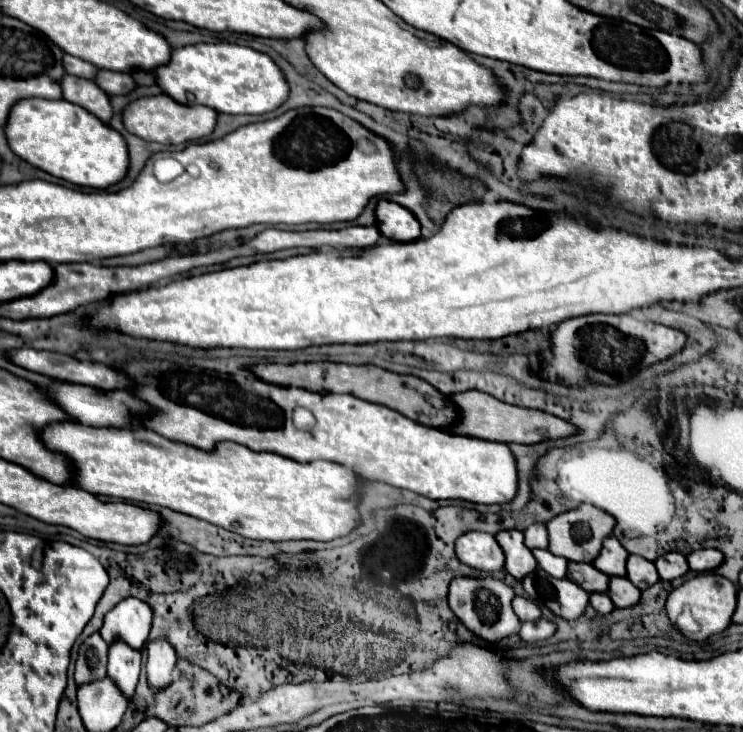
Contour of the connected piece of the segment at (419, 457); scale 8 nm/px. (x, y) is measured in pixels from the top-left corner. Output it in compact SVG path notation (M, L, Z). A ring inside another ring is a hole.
M133 360L119 368L131 374L131 378L139 384L135 396L145 400L157 410L153 418L145 418L145 426L163 434L165 438L187 442L203 450L211 450L221 440L231 440L255 452L277 452L297 462L313 460L341 462L351 466L363 478L405 488L431 500L449 498L473 504L507 504L517 496L519 488L517 460L513 458L513 452L509 450L507 444L485 442L469 436L433 430L431 426L421 426L417 422L409 422L409 418L401 418L401 414L389 410L387 406L377 406L373 402L365 402L349 394L317 394L301 388L281 388L257 378L219 374L213 370L177 366L161 360ZM295 406L309 408L315 414L317 424L311 432L301 432L291 424L291 410Z

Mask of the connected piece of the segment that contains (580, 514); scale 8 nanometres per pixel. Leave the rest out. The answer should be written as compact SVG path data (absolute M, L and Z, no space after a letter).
M581 504L577 510L559 514L557 518L547 522L549 550L571 562L593 562L597 558L597 554L601 552L603 540L611 534L613 526L615 526L615 520L609 514L605 514L603 510L597 510L589 504Z

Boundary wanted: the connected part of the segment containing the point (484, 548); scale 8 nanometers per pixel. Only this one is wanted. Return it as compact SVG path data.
M467 532L459 536L455 542L455 552L463 564L479 572L491 574L503 570L505 566L501 546L497 544L495 536L485 532Z

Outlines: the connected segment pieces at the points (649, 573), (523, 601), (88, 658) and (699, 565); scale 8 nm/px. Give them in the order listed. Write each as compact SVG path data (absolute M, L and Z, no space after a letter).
M629 556L627 560L627 578L641 590L647 590L659 580L659 574L655 570L655 564L641 558L641 556Z
M515 596L515 600L513 600L513 610L515 610L515 614L517 614L517 618L519 618L521 622L525 622L525 620L537 622L537 618L541 618L539 606L537 606L535 602L527 600L527 598L521 598L521 596Z
M99 632L89 636L81 644L77 664L75 664L77 686L83 686L83 684L89 684L107 676L107 650L109 646L103 642Z
M697 550L697 552L691 552L687 556L687 562L689 562L689 568L693 572L711 572L715 568L719 568L719 564L723 562L723 554L719 550Z

